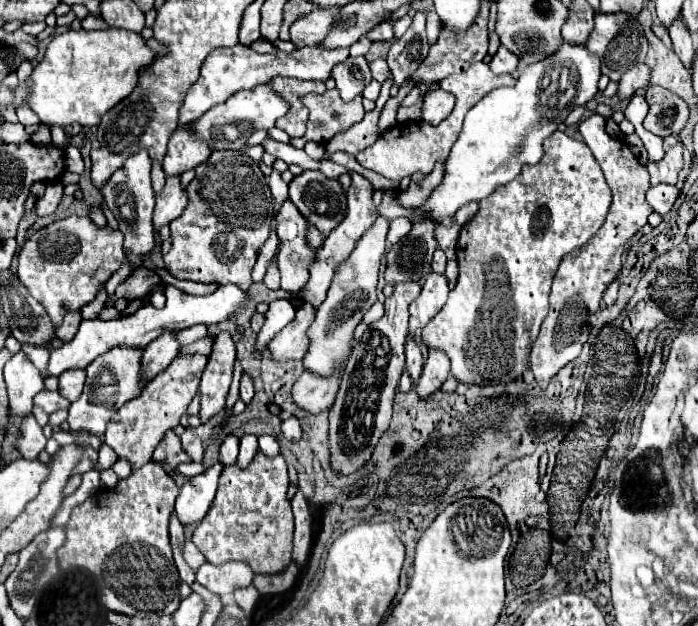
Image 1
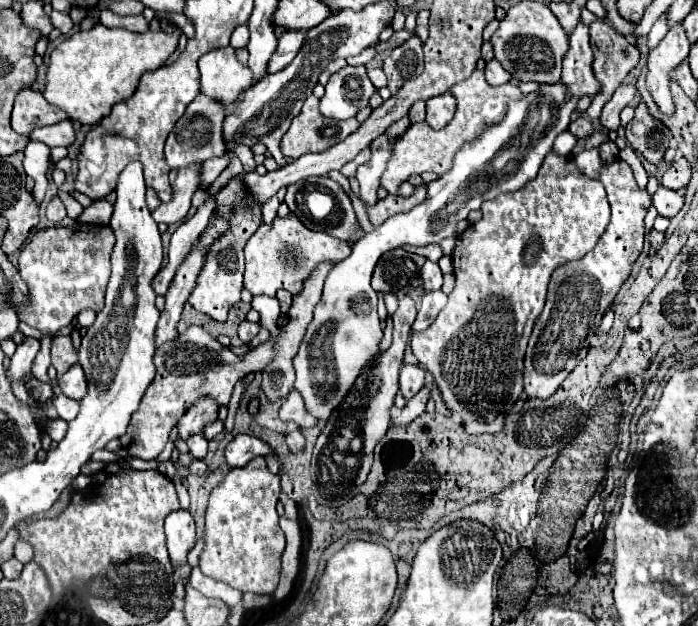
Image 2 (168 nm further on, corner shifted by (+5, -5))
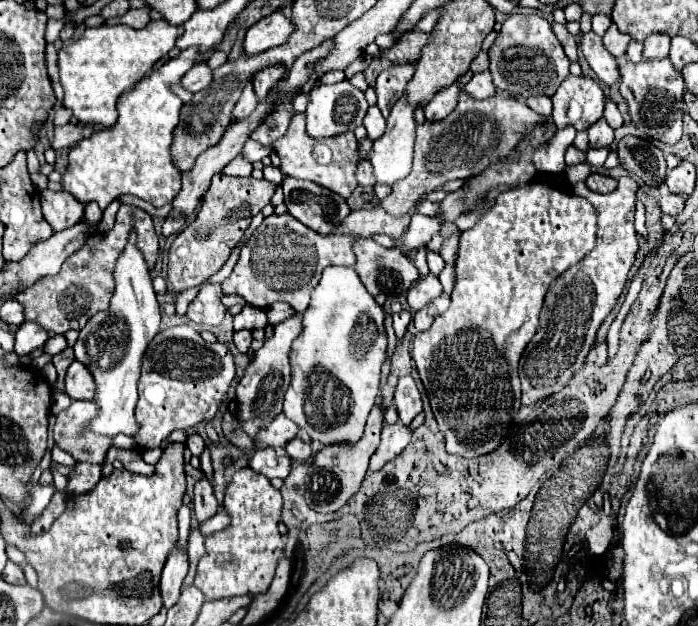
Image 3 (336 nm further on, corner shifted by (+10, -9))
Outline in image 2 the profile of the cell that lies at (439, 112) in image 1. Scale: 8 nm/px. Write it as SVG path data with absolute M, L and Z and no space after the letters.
M445 92L441 96L435 96L427 102L427 118L425 122L433 128L433 130L441 130L443 126L447 126L451 122L455 114L455 98L451 96L451 92Z

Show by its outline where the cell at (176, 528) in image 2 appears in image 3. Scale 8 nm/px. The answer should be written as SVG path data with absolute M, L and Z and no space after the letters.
M176 546L168 556L160 578L160 594L162 594L164 608L172 608L178 602L186 572L188 572L188 556Z

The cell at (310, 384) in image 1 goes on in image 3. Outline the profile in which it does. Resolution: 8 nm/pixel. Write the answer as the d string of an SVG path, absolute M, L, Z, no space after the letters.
M284 414L276 416L276 420L272 420L270 426L266 426L266 430L258 430L254 436L254 446L256 448L274 448L276 452L284 452L284 446L296 438L298 434L298 426L288 420Z

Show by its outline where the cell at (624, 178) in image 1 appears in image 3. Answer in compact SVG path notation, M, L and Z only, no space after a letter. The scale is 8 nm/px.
M622 176L618 180L618 188L610 194L592 192L586 188L584 182L574 184L572 190L578 196L584 196L598 212L598 244L592 252L588 252L584 260L580 260L580 264L568 268L560 276L560 280L554 280L548 288L540 314L540 326L520 358L524 406L532 406L540 398L560 392L582 368L582 362L596 340L600 324L610 314L618 296L622 294L630 266L638 252L638 236L634 230L638 184L630 176Z

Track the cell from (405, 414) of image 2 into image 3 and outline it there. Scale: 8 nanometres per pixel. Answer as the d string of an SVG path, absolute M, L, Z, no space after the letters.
M384 424L384 428L382 428L382 442L380 442L376 454L370 458L368 470L370 472L378 472L390 460L394 460L408 444L410 444L408 426L404 426L404 424L394 424L394 426Z

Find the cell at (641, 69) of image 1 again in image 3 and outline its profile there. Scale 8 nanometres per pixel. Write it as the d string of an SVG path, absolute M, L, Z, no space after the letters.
M598 120L594 126L590 126L588 130L588 140L590 140L590 148L604 148L610 146L614 140L614 130L606 124L606 120Z

